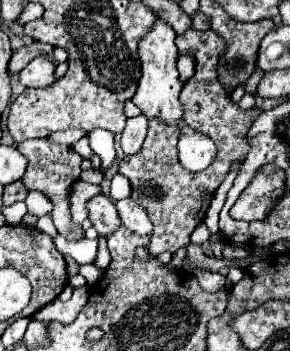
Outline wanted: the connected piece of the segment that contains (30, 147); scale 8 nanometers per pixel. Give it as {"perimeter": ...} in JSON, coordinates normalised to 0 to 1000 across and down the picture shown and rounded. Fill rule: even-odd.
{"perimeter":[[[93,399],[93,405],[72,405],[59,416],[59,427],[79,444],[93,444],[93,456],[100,456],[93,490],[79,501],[86,536],[93,541],[148,541],[148,553],[162,553],[162,564],[190,587],[176,621],[190,632],[197,661],[217,678],[231,678],[231,684],[279,684],[279,678],[293,678],[286,650],[245,632],[245,598],[238,598],[238,553],[245,553],[245,536],[259,530],[259,519],[279,501],[279,462],[286,462],[286,450],[245,416],[203,416],[203,410],[183,410],[169,399]]]}

